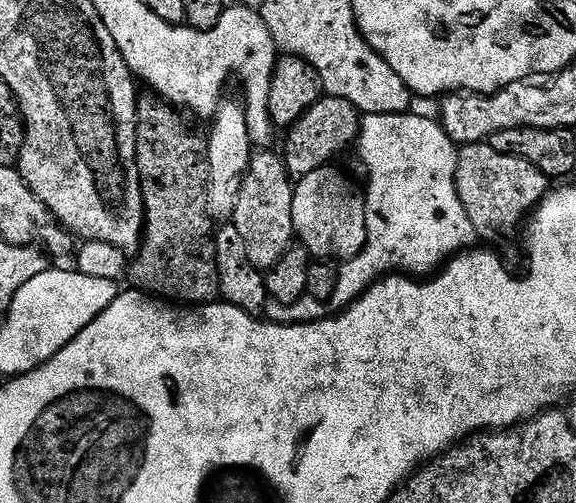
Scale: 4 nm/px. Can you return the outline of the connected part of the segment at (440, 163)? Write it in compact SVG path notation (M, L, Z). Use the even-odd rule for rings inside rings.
M410 112L365 114L360 121L359 150L368 169L366 244L358 256L339 267L340 279L331 305L340 312L380 279L431 275L478 242L456 187L458 147L439 122L422 120Z

